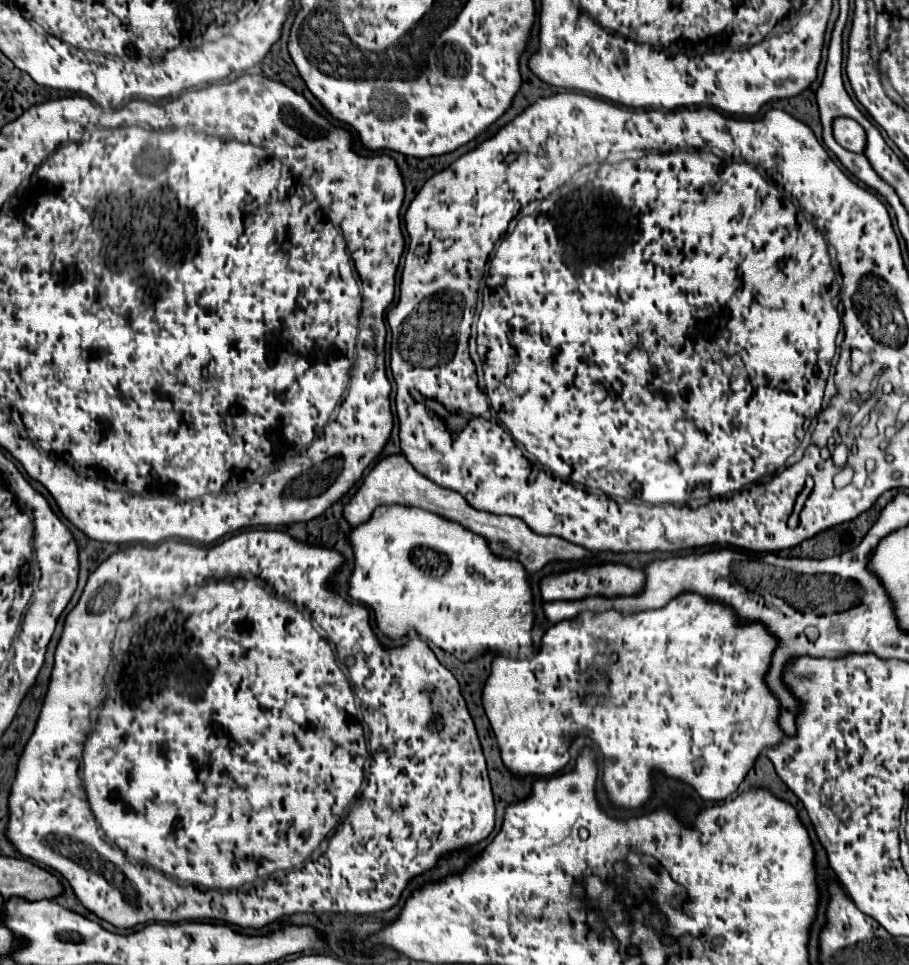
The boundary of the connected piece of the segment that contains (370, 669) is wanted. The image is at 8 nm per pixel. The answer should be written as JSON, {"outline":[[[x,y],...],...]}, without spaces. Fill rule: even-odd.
{"outline":[[[246,530],[246,532],[240,532],[220,544],[214,544],[214,546],[196,546],[198,542],[194,540],[184,540],[189,542],[178,542],[178,540],[166,540],[158,546],[144,546],[144,544],[136,544],[136,546],[128,546],[124,550],[118,550],[116,554],[112,554],[108,560],[104,560],[96,572],[88,578],[88,584],[78,600],[78,604],[74,606],[74,610],[66,616],[66,624],[64,624],[64,632],[62,632],[62,638],[58,642],[58,648],[56,648],[56,664],[54,664],[54,670],[52,670],[48,694],[44,698],[44,706],[42,706],[42,712],[40,712],[40,718],[36,722],[36,730],[32,734],[32,738],[28,740],[26,748],[24,748],[24,754],[20,756],[20,762],[18,762],[18,772],[16,772],[16,780],[12,784],[12,792],[10,792],[10,822],[8,822],[8,838],[10,842],[16,846],[16,850],[38,862],[38,864],[44,864],[48,868],[54,868],[56,872],[60,872],[68,884],[72,886],[72,890],[76,892],[78,900],[82,902],[84,908],[88,908],[90,912],[94,912],[98,918],[118,926],[118,928],[134,928],[136,924],[146,924],[146,922],[182,922],[182,920],[214,920],[214,922],[228,922],[228,924],[236,924],[236,926],[252,926],[252,928],[262,928],[270,922],[274,922],[276,918],[280,916],[290,916],[290,914],[296,914],[296,912],[312,912],[312,914],[322,914],[322,912],[352,912],[352,914],[370,914],[370,912],[384,912],[388,908],[392,908],[398,900],[400,900],[400,894],[402,890],[406,888],[408,880],[414,878],[416,874],[422,874],[426,870],[430,870],[436,860],[452,850],[458,850],[458,848],[464,848],[464,846],[470,846],[470,844],[476,844],[484,838],[488,838],[488,834],[494,830],[494,798],[492,798],[492,788],[490,788],[490,780],[488,780],[488,770],[486,770],[486,760],[484,760],[484,754],[482,754],[482,748],[480,748],[480,742],[478,742],[478,736],[476,736],[476,728],[474,728],[474,722],[468,714],[468,708],[460,702],[464,702],[462,694],[460,694],[460,688],[458,688],[458,682],[456,678],[438,662],[438,658],[434,656],[434,652],[430,650],[430,646],[422,640],[410,640],[406,642],[404,646],[398,646],[398,648],[384,648],[380,646],[376,634],[372,632],[372,626],[370,626],[370,618],[368,618],[368,610],[360,604],[348,604],[346,600],[342,600],[340,596],[334,594],[334,590],[326,588],[326,582],[328,578],[340,568],[340,564],[344,562],[344,558],[334,552],[334,550],[326,550],[326,548],[320,548],[320,546],[310,546],[306,542],[298,542],[294,540],[292,536],[284,534],[284,532],[272,532],[272,530]],[[252,578],[258,578],[258,580],[264,580],[268,586],[260,586],[258,580],[252,580]],[[154,602],[154,608],[150,610],[150,614],[146,616],[146,620],[138,622],[138,624],[122,624],[126,622],[126,616],[130,616],[130,612],[134,612],[134,604],[138,604],[138,610],[132,618],[128,620],[140,620],[140,614],[142,608],[146,604],[152,604]],[[296,606],[302,606],[306,610],[310,610],[310,616],[298,612]],[[312,620],[324,630],[326,638],[320,636],[320,632],[314,628]],[[116,630],[118,630],[118,650],[114,652],[114,638],[116,638]],[[332,644],[336,646],[336,652],[338,652],[338,658],[342,658],[342,666],[348,674],[348,680],[346,676],[342,674],[342,670],[338,668],[336,660],[334,660],[334,654],[332,654]],[[354,692],[356,692],[356,698],[360,700],[360,712],[362,712],[362,722],[364,726],[368,728],[368,748],[367,738],[364,735],[363,727],[357,723],[354,718],[358,714],[358,708],[356,708],[356,700],[354,700]],[[104,702],[104,706],[100,708],[98,712],[98,720],[96,720],[96,726],[94,730],[90,732],[90,724],[94,724],[94,720],[90,718],[90,712],[94,708],[98,708],[100,704]],[[82,744],[84,744],[84,766],[80,768],[80,758],[82,758]],[[368,752],[370,752],[370,766],[366,768],[366,786],[362,790],[362,794],[358,796],[360,792],[360,784],[364,780],[364,762],[368,758]],[[86,792],[88,792],[88,802],[90,802],[90,808],[92,808],[92,814],[96,816],[98,824],[94,822],[94,816],[90,814],[90,808],[86,808]],[[322,840],[328,840],[328,846],[326,850],[316,858],[316,860],[310,860],[310,854],[316,850],[316,846],[320,846]],[[244,884],[252,886],[248,892],[244,892],[240,898],[238,898],[238,888],[242,888]]]}

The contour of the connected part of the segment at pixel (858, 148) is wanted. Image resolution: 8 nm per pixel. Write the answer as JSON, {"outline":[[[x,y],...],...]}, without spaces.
{"outline":[[[838,118],[834,120],[834,138],[842,148],[850,152],[862,152],[866,146],[866,134],[860,128],[858,122],[850,118]]]}

